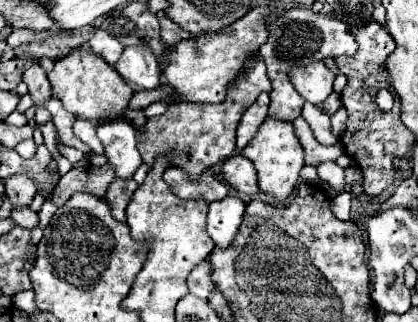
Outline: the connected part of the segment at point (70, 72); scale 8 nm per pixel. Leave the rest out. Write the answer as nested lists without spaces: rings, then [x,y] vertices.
[[[72,48],[66,56],[58,58],[54,62],[52,72],[48,72],[48,80],[52,84],[54,96],[64,104],[68,112],[76,114],[76,118],[96,122],[120,116],[132,96],[132,88],[126,84],[126,80],[122,80],[122,76],[118,76],[114,66],[102,60],[100,54],[82,48]]]

